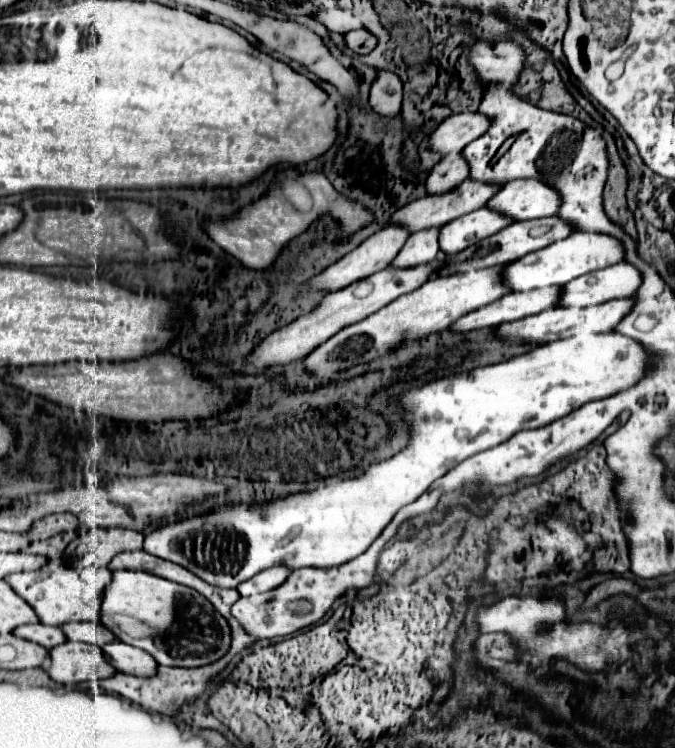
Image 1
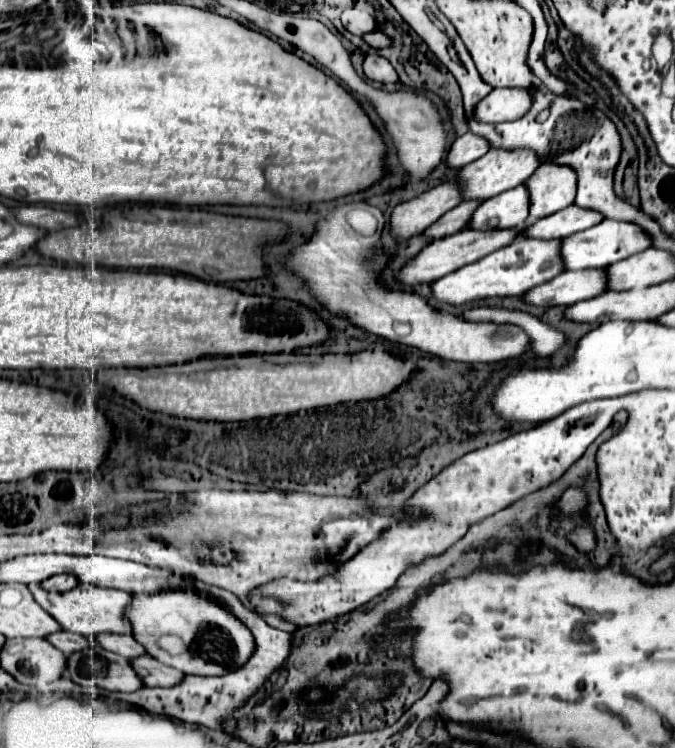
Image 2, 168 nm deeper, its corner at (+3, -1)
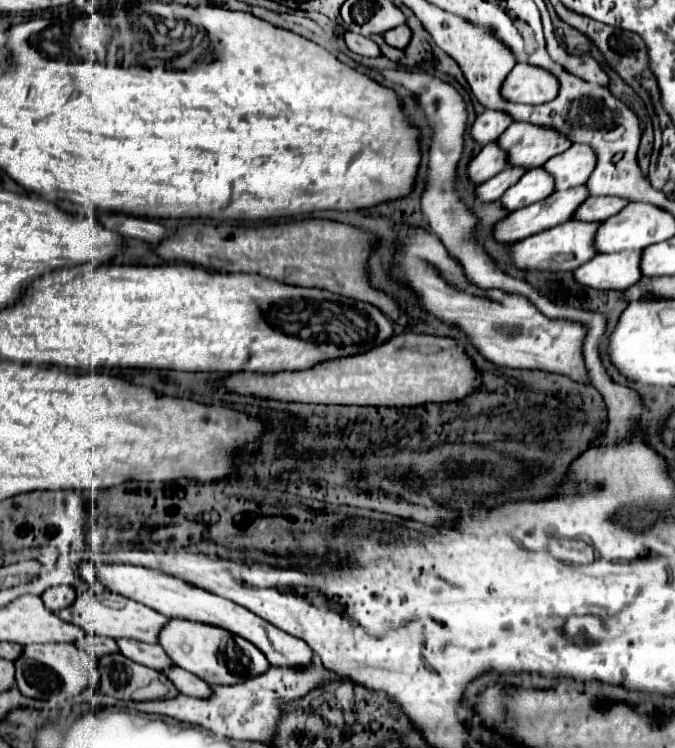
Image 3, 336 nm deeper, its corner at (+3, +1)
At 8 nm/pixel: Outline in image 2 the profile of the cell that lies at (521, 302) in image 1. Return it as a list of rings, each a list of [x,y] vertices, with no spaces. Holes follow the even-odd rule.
[[[587,268],[587,270],[569,270],[557,278],[525,292],[525,302],[535,306],[555,306],[555,304],[573,304],[589,300],[607,290],[607,268]]]

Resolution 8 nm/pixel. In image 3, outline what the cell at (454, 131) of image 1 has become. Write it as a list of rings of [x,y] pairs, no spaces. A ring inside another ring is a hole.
[[[517,64],[501,86],[501,96],[517,104],[543,104],[557,96],[557,80],[547,70]]]

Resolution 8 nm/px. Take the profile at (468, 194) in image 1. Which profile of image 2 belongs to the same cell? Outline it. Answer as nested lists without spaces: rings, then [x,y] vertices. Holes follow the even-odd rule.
[[[495,148],[495,150],[489,150],[485,156],[477,158],[475,162],[467,164],[459,174],[457,178],[463,180],[463,190],[465,190],[465,200],[473,200],[473,198],[481,198],[481,200],[487,200],[487,198],[493,198],[513,186],[519,186],[523,184],[535,170],[541,162],[537,162],[539,156],[533,154],[533,150],[525,150],[525,148],[517,148],[517,150],[503,150],[503,148]]]

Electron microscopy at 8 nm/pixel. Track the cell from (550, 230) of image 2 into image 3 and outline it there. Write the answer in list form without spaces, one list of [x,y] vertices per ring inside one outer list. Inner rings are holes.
[[[587,198],[573,214],[573,220],[581,220],[581,222],[603,222],[609,216],[613,216],[615,212],[619,212],[623,206],[627,206],[629,202],[623,198]]]

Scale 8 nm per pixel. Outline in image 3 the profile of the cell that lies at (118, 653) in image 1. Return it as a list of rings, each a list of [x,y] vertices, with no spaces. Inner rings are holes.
[[[173,666],[173,668],[167,668],[165,672],[163,672],[173,684],[175,684],[175,688],[181,692],[181,694],[185,694],[185,696],[211,696],[211,688],[209,688],[209,684],[207,682],[203,682],[201,678],[197,678],[195,674],[191,674],[191,672],[187,672],[187,670],[183,670],[183,668],[179,668],[179,666]]]

